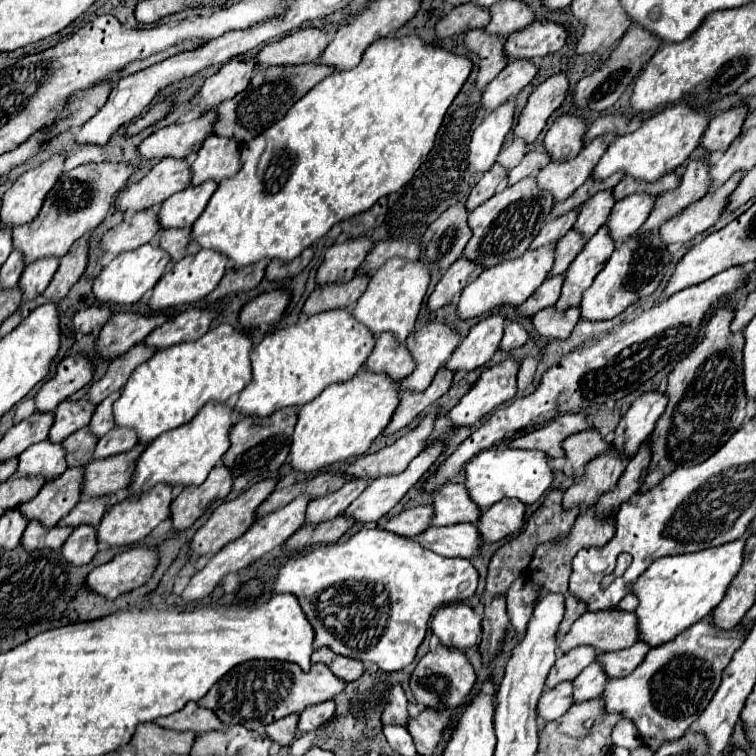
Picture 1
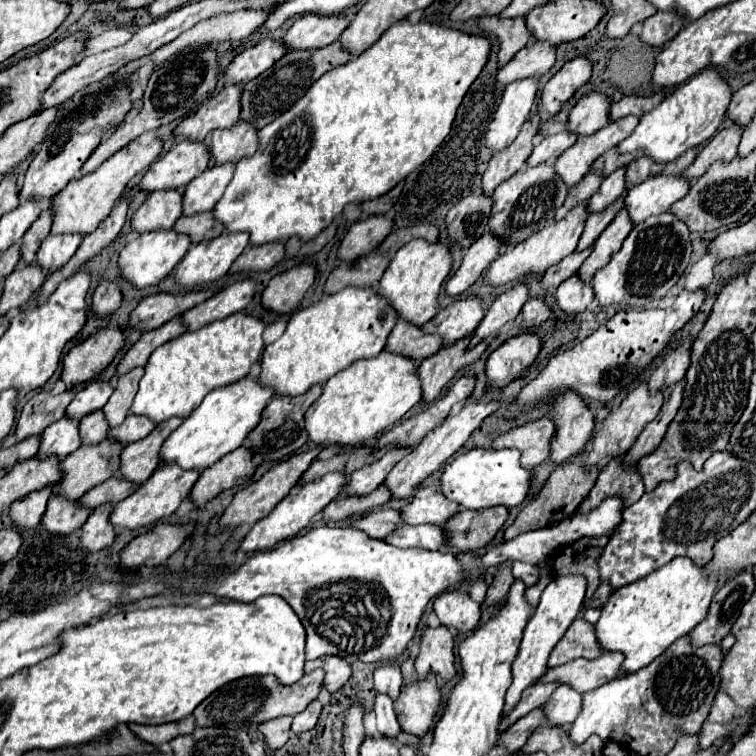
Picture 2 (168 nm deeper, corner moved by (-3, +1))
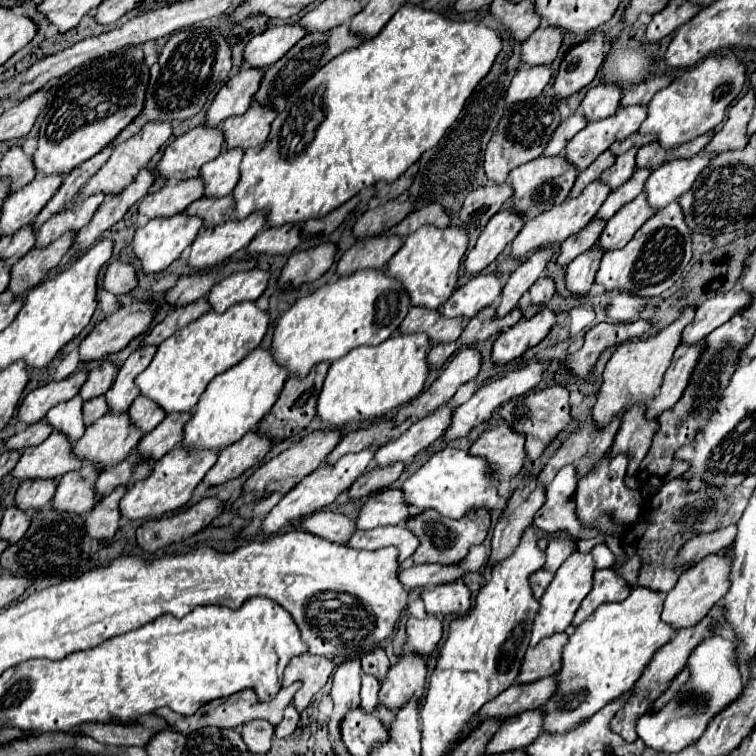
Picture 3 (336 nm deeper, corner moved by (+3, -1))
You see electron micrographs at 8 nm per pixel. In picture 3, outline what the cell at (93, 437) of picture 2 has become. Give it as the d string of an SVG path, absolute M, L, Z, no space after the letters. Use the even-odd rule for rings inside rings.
M104 395L94 397L84 403L84 423L86 425L92 425L96 419L100 419L106 413L108 413L108 403L106 403Z

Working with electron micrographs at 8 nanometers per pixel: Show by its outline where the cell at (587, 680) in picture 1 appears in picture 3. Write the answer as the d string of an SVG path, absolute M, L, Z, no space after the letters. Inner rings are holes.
M538 709L524 711L514 719L510 717L490 737L490 743L486 745L484 755L500 755L506 751L524 749L540 735L540 729L542 729L542 715L538 715Z

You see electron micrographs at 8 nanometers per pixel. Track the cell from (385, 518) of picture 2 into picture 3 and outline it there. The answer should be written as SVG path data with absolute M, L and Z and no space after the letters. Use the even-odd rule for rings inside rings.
M316 511L304 517L294 527L310 531L312 535L318 535L320 539L326 539L330 543L346 543L350 535L356 531L354 519L340 513L330 513L330 511Z

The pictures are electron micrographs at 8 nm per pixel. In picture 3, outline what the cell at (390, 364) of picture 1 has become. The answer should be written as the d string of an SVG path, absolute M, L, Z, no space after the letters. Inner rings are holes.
M412 307L398 331L426 333L432 339L432 345L436 345L436 343L448 343L452 339L458 339L464 327L466 327L466 321L462 321L462 317L450 319L450 317L444 317L438 309L430 311L426 307Z

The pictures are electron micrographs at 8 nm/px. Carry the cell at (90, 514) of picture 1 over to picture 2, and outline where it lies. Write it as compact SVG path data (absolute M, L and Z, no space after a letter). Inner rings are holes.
M110 477L108 481L104 481L104 483L96 485L94 489L90 489L82 499L78 499L78 505L86 507L86 509L94 509L94 507L104 505L104 503L116 505L122 499L126 499L130 493L134 493L136 489L138 489L138 485L134 485L130 481Z

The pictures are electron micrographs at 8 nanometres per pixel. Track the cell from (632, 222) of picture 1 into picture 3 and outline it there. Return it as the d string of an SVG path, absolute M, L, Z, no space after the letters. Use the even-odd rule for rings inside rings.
M700 151L698 155L694 155L690 159L670 161L666 165L654 169L644 187L644 191L648 193L648 203L654 209L664 209L668 203L672 203L674 199L684 195L714 155L716 153Z

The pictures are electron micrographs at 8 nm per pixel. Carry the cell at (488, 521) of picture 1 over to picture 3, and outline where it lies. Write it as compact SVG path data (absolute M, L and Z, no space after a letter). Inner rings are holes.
M486 509L470 511L466 519L450 519L440 515L438 511L422 511L418 515L412 515L406 521L406 529L410 529L418 537L420 545L410 559L414 563L438 563L438 565L460 563L472 545L478 545L486 539L488 527L490 527L490 513Z

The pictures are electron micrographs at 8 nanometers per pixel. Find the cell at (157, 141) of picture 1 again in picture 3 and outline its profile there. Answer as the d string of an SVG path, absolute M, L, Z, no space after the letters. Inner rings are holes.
M242 69L236 77L228 79L224 83L224 87L216 93L208 113L206 113L206 121L210 127L220 125L224 119L234 117L234 115L242 115L246 113L246 109L250 107L254 93L258 91L258 83L262 81L262 75L266 73L266 69Z

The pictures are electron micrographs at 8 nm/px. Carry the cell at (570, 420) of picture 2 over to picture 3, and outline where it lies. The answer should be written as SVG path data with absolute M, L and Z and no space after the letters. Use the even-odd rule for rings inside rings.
M552 385L546 387L542 391L536 393L528 393L524 397L516 397L510 399L508 403L504 403L498 409L498 415L502 415L504 423L526 437L526 457L528 459L538 459L544 449L548 447L548 443L570 423L570 401L568 401L568 391L560 385Z

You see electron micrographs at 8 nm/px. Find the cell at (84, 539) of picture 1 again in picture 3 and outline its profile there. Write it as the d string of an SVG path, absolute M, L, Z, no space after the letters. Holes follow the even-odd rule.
M118 487L110 495L102 497L96 507L86 515L86 531L94 539L110 539L114 537L120 521L118 503L122 495L128 491L128 487Z

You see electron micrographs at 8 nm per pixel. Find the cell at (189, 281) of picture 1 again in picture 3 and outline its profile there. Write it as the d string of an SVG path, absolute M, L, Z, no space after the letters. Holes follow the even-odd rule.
M250 215L250 219L242 219L242 223L230 219L214 229L206 229L192 243L188 263L198 271L222 265L236 251L246 247L264 227L266 219L262 219L262 215Z

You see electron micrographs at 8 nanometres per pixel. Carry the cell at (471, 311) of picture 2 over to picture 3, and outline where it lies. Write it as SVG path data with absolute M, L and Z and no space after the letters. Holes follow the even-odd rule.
M478 273L440 307L446 317L472 319L482 307L494 303L506 285L502 273Z

